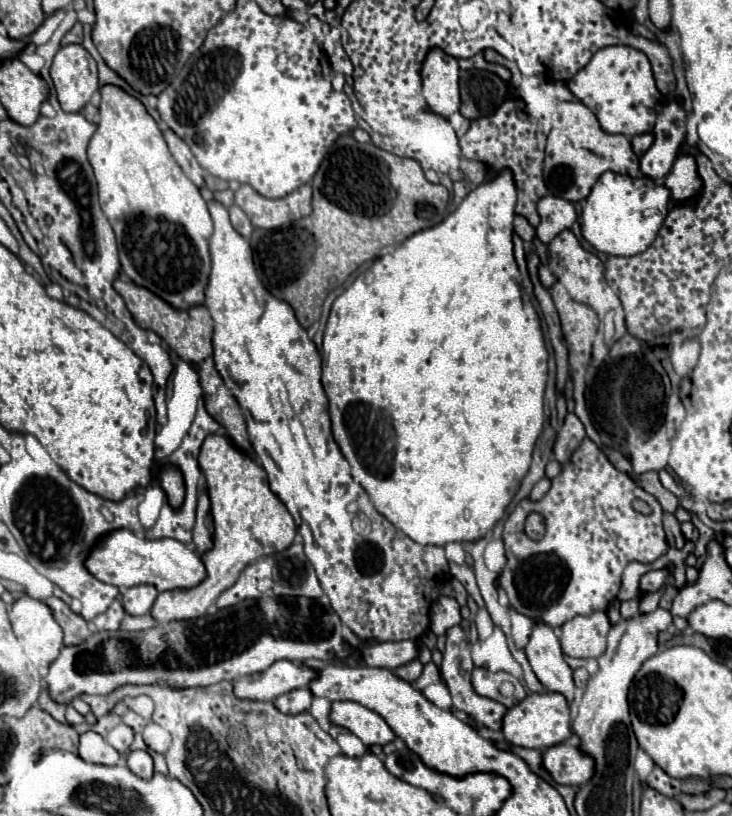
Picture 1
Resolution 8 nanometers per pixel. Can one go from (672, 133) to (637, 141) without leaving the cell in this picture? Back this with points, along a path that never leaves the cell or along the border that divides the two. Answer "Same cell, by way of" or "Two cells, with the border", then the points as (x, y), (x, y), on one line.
Two cells, with the border (639, 157), (642, 157), (650, 149), (650, 146), (654, 144), (655, 138), (653, 133)

